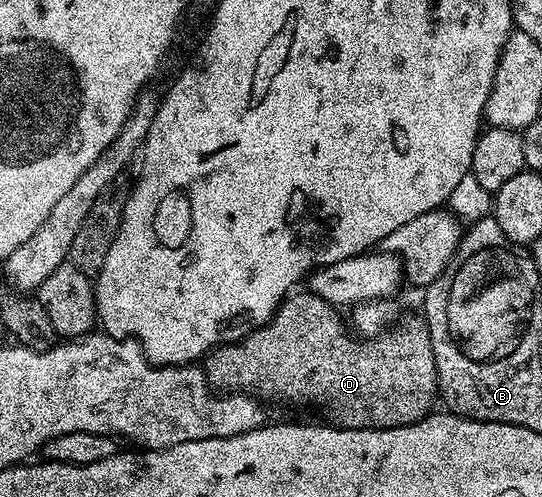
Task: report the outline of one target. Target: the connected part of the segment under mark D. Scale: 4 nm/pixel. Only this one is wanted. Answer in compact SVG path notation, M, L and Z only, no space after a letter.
M312 293L297 294L290 294L277 308L276 315L247 337L235 343L222 343L204 356L205 379L214 391L252 395L258 401L270 399L273 403L290 403L293 407L318 407L342 429L365 427L369 431L382 431L402 427L417 423L434 410L433 398L436 400L439 395L437 366L424 318L402 318L392 329L362 341L350 334L347 327L345 332L334 304Z

